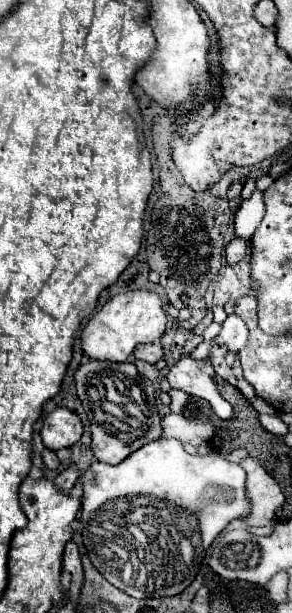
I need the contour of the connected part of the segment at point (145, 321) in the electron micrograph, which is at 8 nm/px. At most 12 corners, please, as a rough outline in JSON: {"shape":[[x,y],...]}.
{"shape":[[154,291],[110,297],[86,323],[82,351],[128,361],[154,343],[166,313]]}

